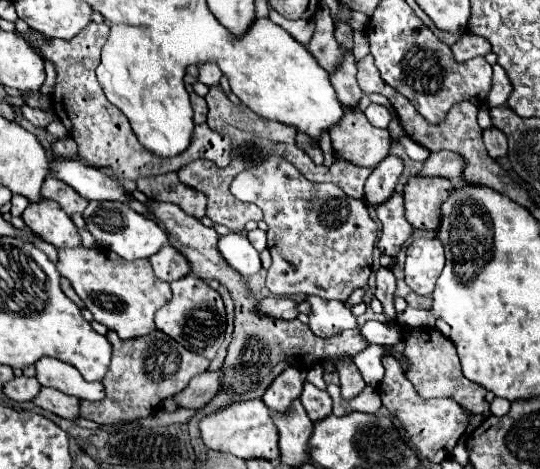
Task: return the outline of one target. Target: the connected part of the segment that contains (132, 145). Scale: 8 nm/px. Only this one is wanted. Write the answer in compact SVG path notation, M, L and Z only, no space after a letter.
M89 23L75 39L47 39L39 35L37 31L29 31L27 35L21 35L27 43L35 43L39 47L39 53L55 63L57 69L57 85L51 95L55 115L61 119L61 123L69 129L69 135L79 145L79 159L89 163L91 167L101 167L105 173L113 173L117 179L141 179L141 177L153 177L163 175L169 171L179 171L191 161L197 159L209 159L217 163L219 167L227 167L233 159L233 141L227 135L219 135L217 131L209 129L207 125L197 125L193 133L193 141L189 149L177 157L161 159L153 153L145 151L145 147L137 141L129 119L107 101L97 77L95 67L99 65L101 47L105 45L109 37L109 27L105 23Z

